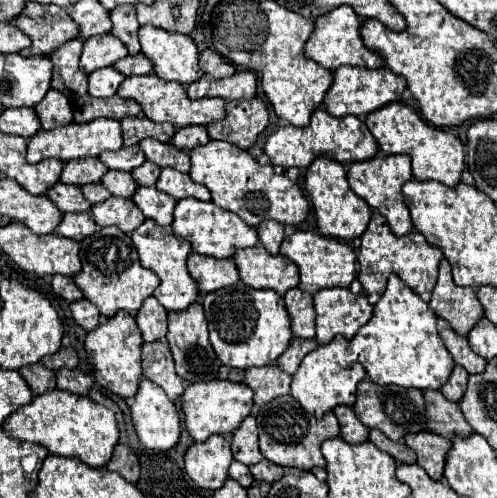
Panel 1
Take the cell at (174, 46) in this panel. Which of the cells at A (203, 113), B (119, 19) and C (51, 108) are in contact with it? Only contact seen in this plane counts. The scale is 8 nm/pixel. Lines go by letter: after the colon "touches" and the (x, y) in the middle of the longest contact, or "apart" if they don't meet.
A: touches (167, 80)
B: touches (138, 39)
C: apart

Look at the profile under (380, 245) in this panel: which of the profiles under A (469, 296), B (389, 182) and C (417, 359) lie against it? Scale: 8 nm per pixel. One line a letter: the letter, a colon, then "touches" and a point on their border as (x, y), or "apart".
A: touches (436, 279)
B: touches (389, 226)
C: touches (406, 284)

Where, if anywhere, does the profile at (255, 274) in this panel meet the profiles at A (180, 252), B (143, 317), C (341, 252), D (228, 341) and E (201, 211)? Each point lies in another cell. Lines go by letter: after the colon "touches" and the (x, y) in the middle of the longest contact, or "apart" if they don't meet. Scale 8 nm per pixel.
A: apart
B: apart
C: touches (293, 263)
D: touches (261, 288)
E: touches (244, 248)

